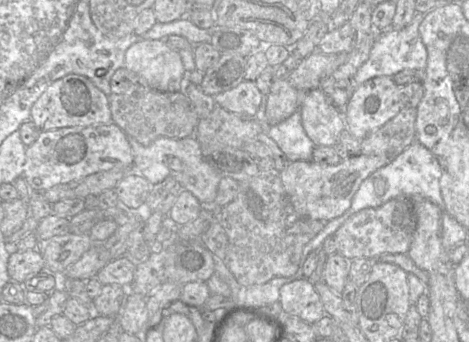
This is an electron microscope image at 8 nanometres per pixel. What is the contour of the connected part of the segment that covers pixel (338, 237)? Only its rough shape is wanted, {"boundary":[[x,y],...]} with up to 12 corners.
{"boundary":[[410,198],[349,217],[334,233],[347,260],[407,254]]}

